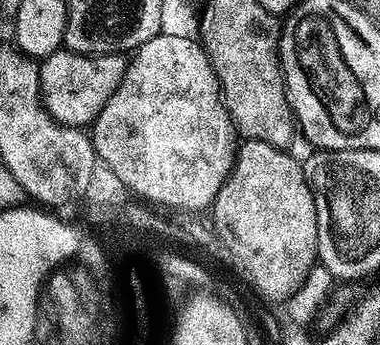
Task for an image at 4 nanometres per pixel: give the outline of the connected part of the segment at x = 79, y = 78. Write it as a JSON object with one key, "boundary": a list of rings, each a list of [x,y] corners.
{"boundary":[[[63,47],[57,53],[48,55],[41,62],[38,70],[38,84],[40,96],[47,112],[53,115],[54,120],[59,121],[63,127],[86,127],[100,115],[104,103],[112,99],[112,91],[120,87],[120,79],[124,79],[127,58],[120,53],[100,53],[87,55],[85,53],[72,53]]]}

